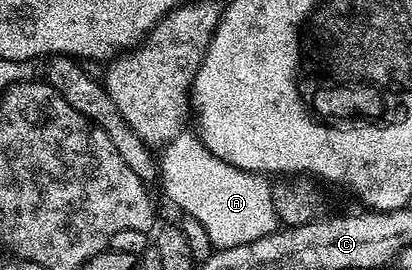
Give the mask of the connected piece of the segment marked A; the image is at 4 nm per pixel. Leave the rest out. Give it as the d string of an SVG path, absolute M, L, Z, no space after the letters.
M178 134L161 148L161 183L167 197L179 207L183 216L200 221L217 250L258 240L273 233L279 226L280 220L274 211L270 192L271 184L263 176L241 171L211 155L197 134Z

